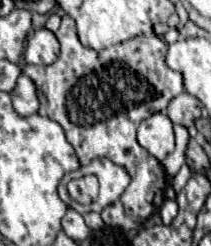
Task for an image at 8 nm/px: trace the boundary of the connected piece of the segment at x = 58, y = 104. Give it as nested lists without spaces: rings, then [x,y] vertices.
[[[63,16],[55,36],[59,38],[61,54],[51,66],[23,66],[23,74],[27,74],[37,88],[38,113],[49,116],[65,130],[81,164],[107,156],[115,164],[125,166],[131,184],[127,192],[121,194],[121,200],[105,208],[101,216],[105,224],[125,230],[137,228],[163,204],[165,170],[157,158],[139,146],[135,132],[141,120],[151,116],[151,110],[165,110],[169,100],[183,92],[183,76],[165,64],[167,44],[159,36],[137,36],[97,52],[81,46],[71,16]]]

